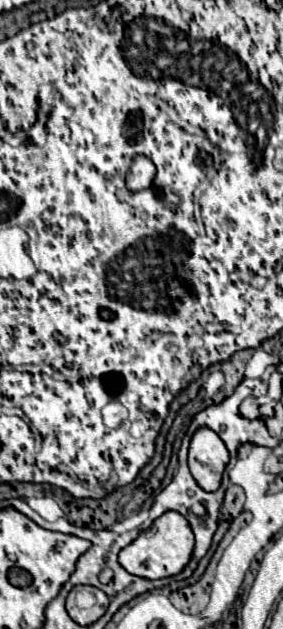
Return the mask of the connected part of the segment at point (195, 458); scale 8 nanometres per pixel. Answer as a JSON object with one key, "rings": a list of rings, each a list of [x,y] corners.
{"rings":[[[199,428],[189,448],[189,470],[195,482],[205,490],[213,492],[221,486],[223,470],[229,462],[229,452],[223,440],[209,428]]]}

